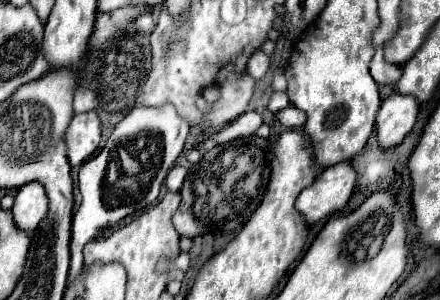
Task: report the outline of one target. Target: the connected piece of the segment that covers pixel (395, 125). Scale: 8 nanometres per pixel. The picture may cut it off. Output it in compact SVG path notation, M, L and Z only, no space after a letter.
M392 93L382 101L376 115L376 139L380 147L396 147L418 119L418 101L410 95Z

